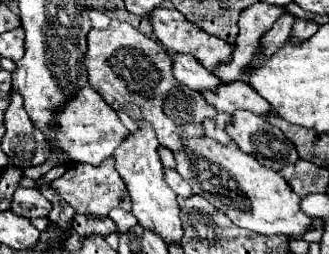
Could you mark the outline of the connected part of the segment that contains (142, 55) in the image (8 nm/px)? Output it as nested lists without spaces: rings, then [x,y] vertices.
[[[112,20],[106,30],[90,30],[90,46],[86,52],[86,68],[90,72],[90,86],[106,98],[114,110],[124,110],[136,122],[148,122],[162,146],[172,152],[182,152],[184,138],[204,136],[202,122],[214,118],[218,112],[202,94],[182,86],[172,78],[172,54],[160,46],[158,40],[144,36],[128,22]]]

